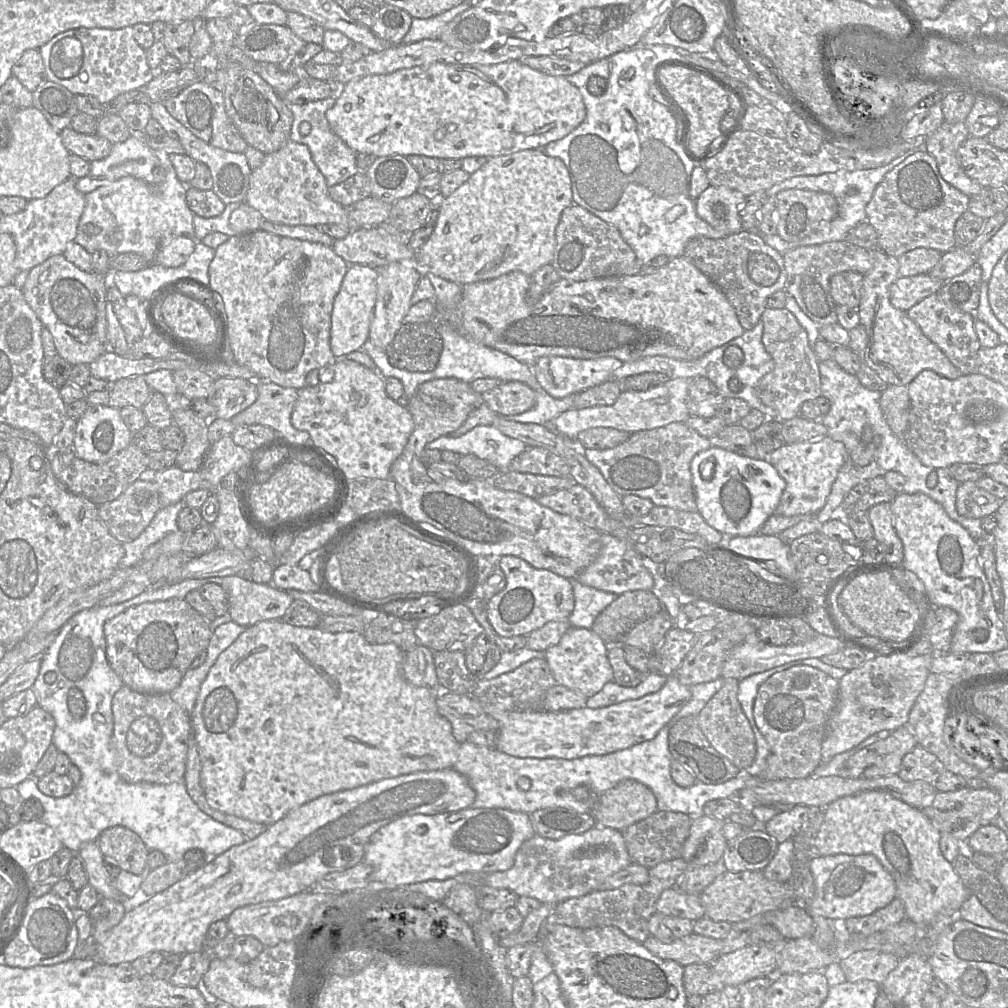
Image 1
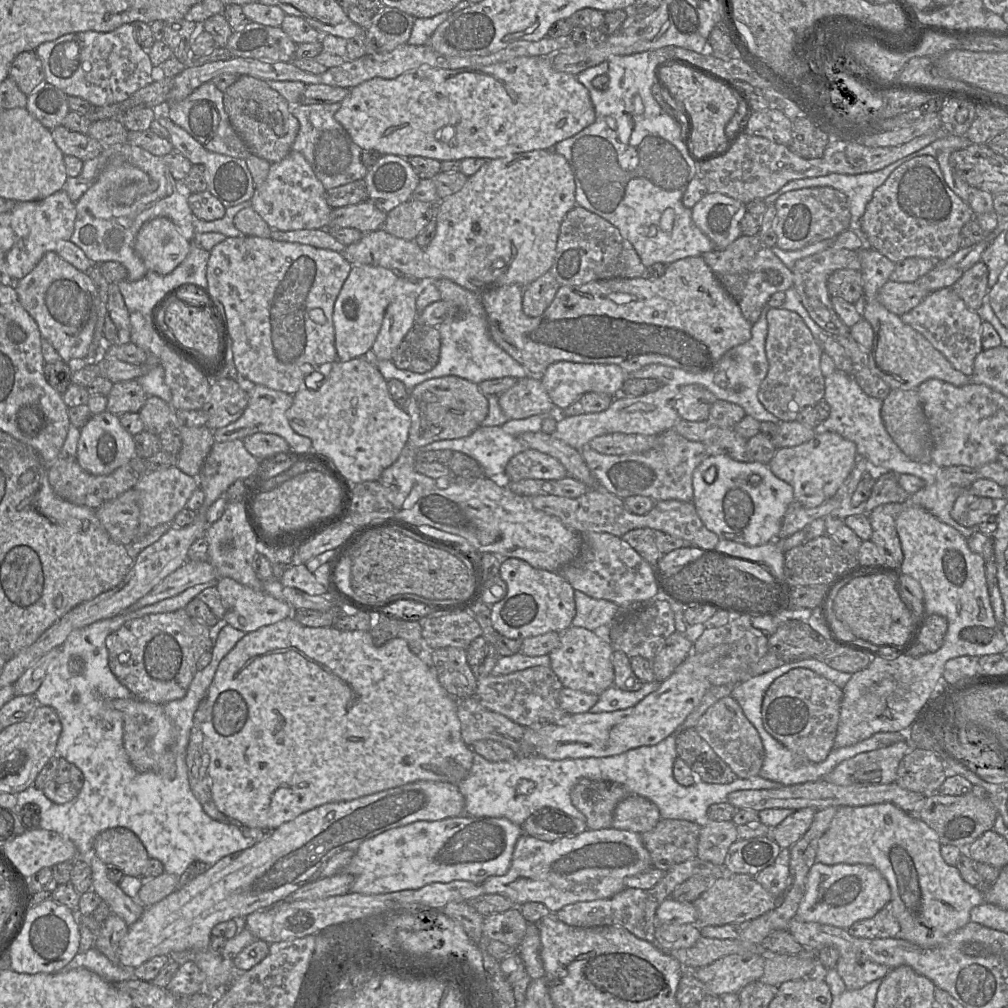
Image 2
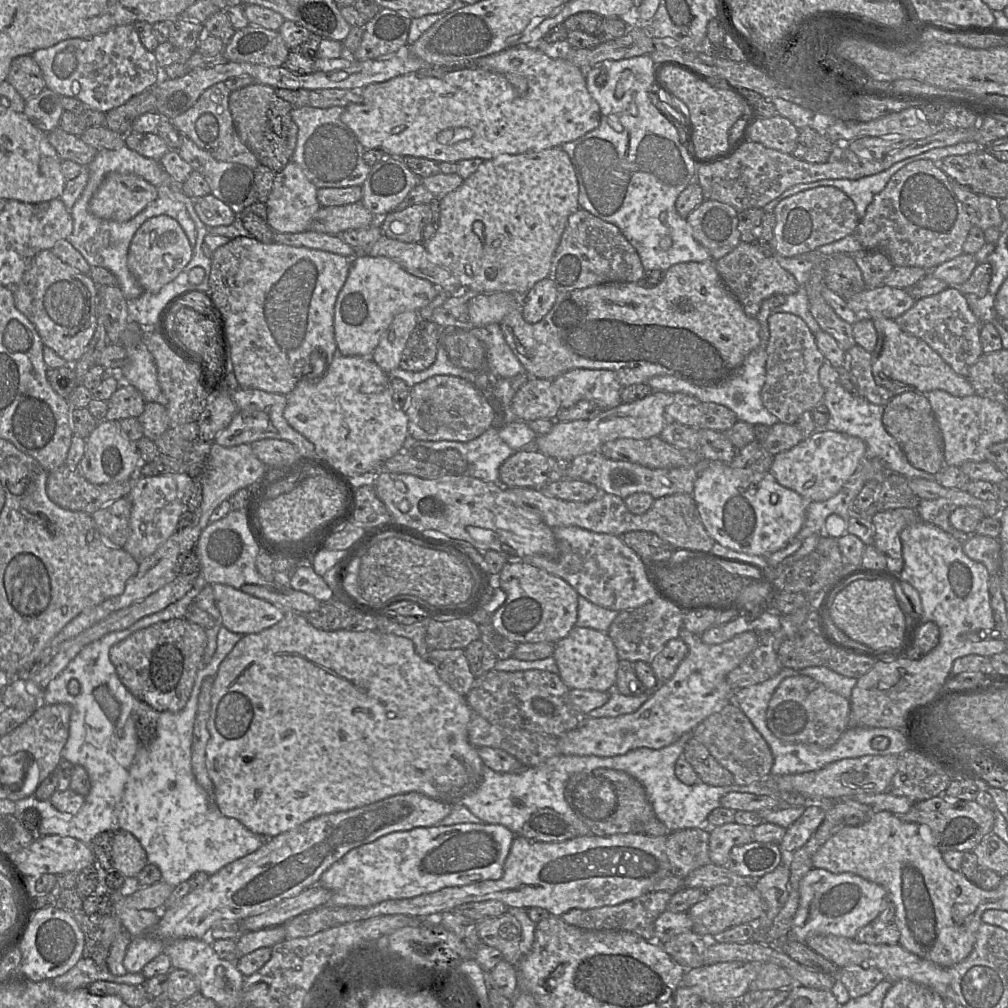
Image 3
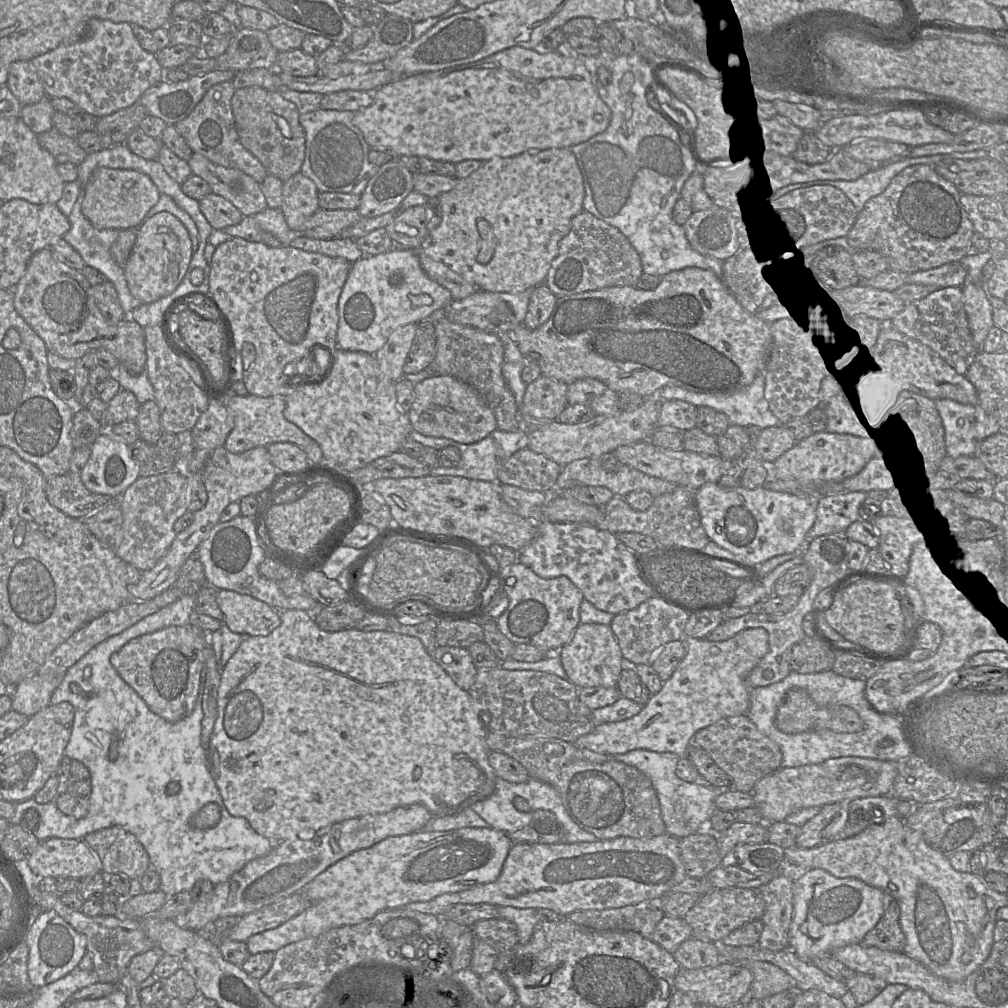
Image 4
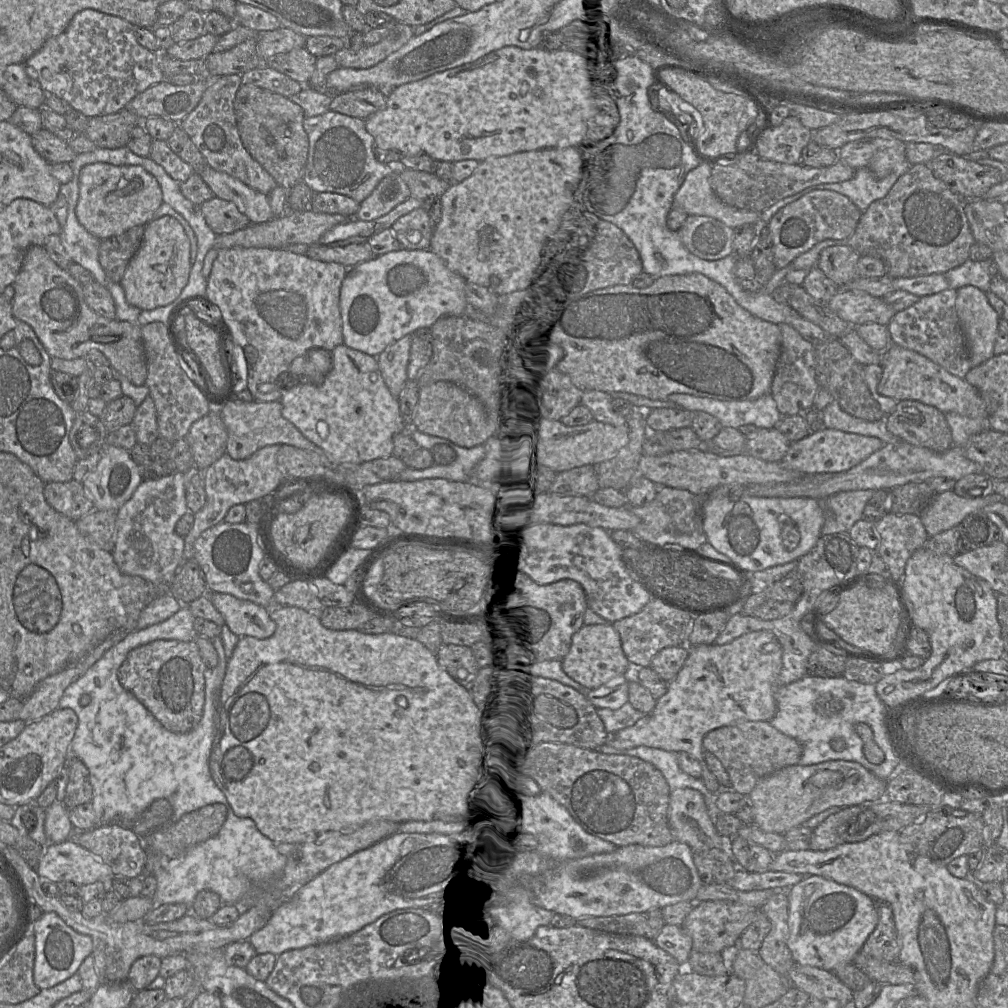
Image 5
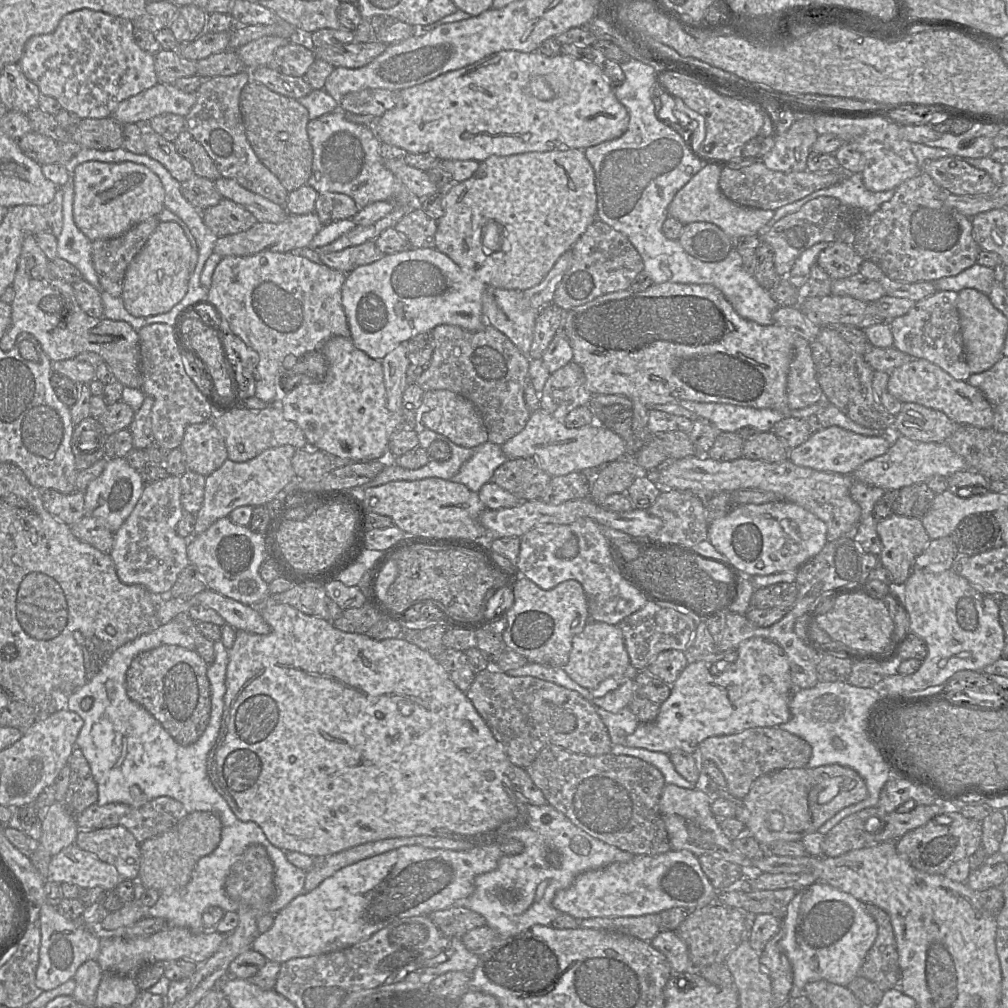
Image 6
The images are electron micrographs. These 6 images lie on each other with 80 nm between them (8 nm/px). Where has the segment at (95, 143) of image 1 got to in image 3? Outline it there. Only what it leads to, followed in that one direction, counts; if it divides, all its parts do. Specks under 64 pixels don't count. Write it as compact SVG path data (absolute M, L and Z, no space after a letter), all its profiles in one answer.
M60 127L48 132L47 138L61 160L71 160L83 167L87 167L98 152L79 136L69 134Z

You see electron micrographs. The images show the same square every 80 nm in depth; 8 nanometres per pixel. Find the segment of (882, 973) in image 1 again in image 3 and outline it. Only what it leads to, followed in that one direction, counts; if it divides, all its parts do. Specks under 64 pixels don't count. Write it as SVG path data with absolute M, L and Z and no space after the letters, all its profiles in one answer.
M875 967L839 968L836 977L842 981L851 998L868 994L884 979L882 972Z

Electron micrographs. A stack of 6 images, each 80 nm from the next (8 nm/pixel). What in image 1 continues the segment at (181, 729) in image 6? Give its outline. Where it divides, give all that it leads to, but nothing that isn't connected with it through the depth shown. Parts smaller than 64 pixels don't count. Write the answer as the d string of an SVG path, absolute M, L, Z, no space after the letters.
M185 599L144 602L104 624L109 665L125 685L143 694L171 693L179 686L193 660L206 651L212 635L210 622Z

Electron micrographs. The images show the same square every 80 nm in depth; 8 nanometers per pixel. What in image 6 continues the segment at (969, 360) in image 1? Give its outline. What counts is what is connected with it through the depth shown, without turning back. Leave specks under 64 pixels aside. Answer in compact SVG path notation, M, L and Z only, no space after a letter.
M936 291L916 301L906 314L893 319L889 324L893 347L897 350L938 365L956 380L967 381L971 372L965 358L957 301L958 292Z

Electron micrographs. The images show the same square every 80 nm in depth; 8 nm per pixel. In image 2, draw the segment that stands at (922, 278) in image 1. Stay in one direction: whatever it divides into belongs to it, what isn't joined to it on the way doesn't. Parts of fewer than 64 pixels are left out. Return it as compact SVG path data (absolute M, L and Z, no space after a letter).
M889 280L881 287L878 300L887 310L901 316L916 307L928 294L915 282Z

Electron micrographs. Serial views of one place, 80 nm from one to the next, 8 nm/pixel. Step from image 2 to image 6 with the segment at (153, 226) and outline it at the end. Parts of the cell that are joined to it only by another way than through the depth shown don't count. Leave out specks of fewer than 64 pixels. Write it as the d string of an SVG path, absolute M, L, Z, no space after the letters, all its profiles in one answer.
M173 221L159 222L126 270L121 295L125 309L144 318L170 311L188 290L190 259L191 245L181 226Z

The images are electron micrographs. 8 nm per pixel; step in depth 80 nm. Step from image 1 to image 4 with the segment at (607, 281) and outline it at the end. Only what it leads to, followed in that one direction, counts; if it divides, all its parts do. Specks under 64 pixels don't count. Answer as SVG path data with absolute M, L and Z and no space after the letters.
M687 267L664 275L659 285L653 290L641 290L635 286L612 286L559 297L551 316L543 325L534 330L528 330L521 324L510 332L510 338L517 345L525 360L525 365L526 363L537 364L540 367L541 376L566 384L592 378L601 381L616 393L630 391L643 398L656 396L657 392L666 386L677 386L692 392L712 395L732 395L740 392L750 386L760 372L765 373L766 361L772 346L769 323L757 314L745 311L723 280L713 271L696 267Z

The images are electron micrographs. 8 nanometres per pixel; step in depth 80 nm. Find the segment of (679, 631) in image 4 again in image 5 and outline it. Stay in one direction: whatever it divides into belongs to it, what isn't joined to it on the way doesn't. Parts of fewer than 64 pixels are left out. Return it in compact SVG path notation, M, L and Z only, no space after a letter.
M660 600L650 601L636 614L612 623L619 633L623 652L632 668L649 667L652 658L662 649L688 643L693 617L681 609L666 605Z

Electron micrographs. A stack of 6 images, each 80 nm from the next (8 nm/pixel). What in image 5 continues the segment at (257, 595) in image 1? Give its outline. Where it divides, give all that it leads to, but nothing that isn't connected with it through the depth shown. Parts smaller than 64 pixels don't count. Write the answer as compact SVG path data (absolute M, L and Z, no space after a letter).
M209 591L207 594L224 617L226 625L238 637L265 639L275 633L277 625L271 619L268 608L231 594Z

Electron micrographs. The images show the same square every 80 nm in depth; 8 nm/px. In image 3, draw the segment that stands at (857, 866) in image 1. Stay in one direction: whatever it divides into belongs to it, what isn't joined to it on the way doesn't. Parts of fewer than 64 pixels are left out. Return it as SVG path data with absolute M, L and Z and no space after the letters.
M812 868L800 881L800 901L788 934L788 938L801 943L817 935L835 935L854 938L863 926L868 924L884 909L889 900L886 889L853 873L834 874L825 869Z

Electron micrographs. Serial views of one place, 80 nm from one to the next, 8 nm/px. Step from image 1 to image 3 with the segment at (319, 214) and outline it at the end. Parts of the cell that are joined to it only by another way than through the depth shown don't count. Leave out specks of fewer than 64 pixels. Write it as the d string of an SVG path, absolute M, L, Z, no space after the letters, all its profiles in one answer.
M293 160L275 174L272 190L265 202L267 224L276 233L293 234L307 231L312 217L321 208L317 193L318 188L307 177L300 164Z

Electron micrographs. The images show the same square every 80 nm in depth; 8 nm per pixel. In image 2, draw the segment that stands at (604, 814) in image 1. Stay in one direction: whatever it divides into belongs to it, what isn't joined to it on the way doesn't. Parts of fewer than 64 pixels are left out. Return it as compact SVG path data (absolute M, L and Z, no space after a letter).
M630 794L617 804L612 828L642 834L652 830L660 819L656 804L642 796Z

